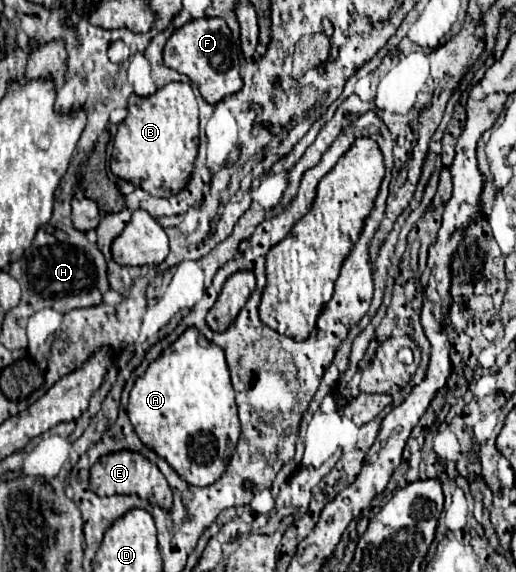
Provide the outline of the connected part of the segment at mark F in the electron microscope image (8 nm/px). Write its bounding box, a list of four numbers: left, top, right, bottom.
[164,17,244,105]

